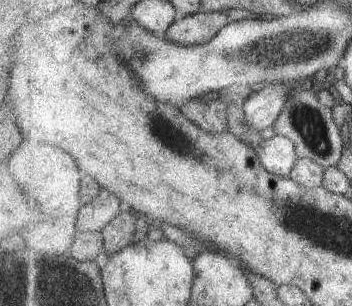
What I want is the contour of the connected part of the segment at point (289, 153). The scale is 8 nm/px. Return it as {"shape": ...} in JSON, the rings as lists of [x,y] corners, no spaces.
{"shape":[[[281,135],[262,139],[256,150],[265,168],[275,176],[283,178],[291,177],[292,170],[300,158],[294,141]]]}

